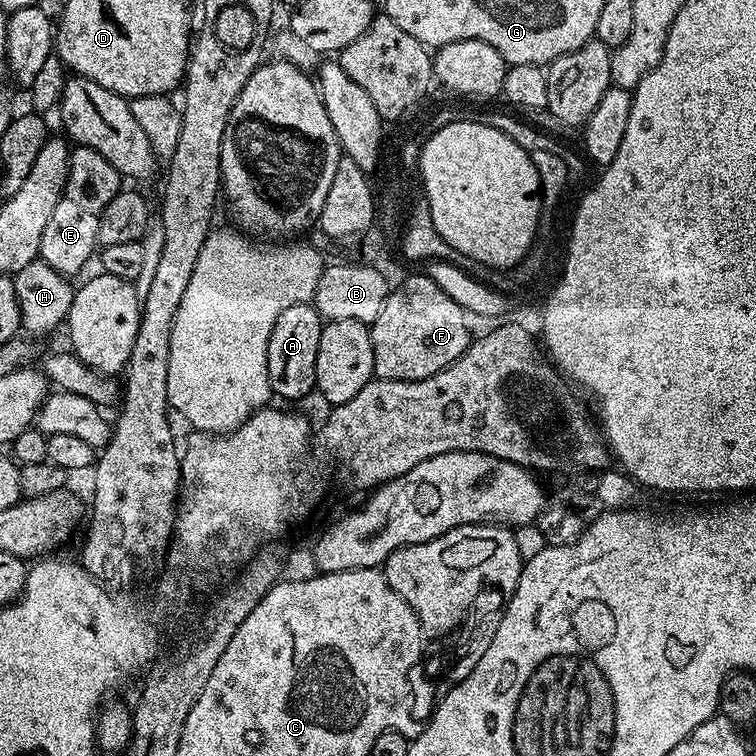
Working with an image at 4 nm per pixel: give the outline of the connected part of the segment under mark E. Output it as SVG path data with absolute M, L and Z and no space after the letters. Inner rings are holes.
M83 146L71 149L68 158L68 177L62 198L58 198L58 206L54 206L54 214L50 214L50 222L46 222L46 230L42 230L42 242L40 243L39 259L46 261L54 270L58 270L63 276L76 278L76 275L88 264L88 259L93 259L98 248L98 222L102 218L102 210L111 200L122 191L122 177L98 150L90 150Z

